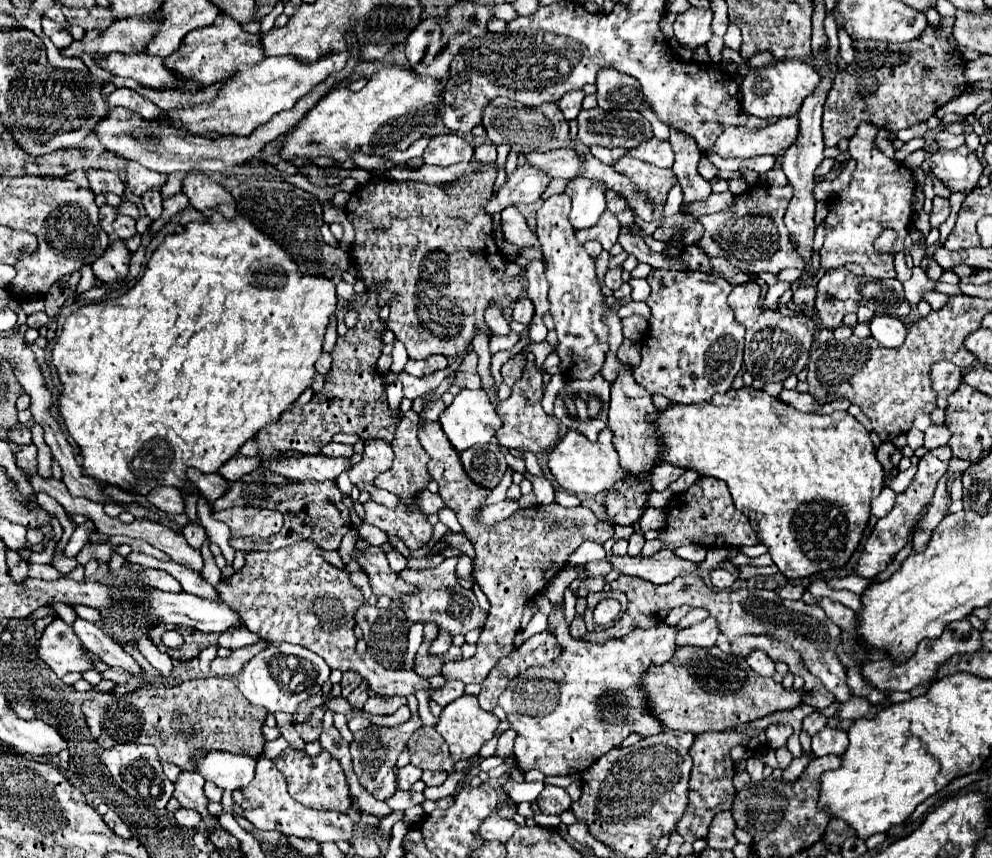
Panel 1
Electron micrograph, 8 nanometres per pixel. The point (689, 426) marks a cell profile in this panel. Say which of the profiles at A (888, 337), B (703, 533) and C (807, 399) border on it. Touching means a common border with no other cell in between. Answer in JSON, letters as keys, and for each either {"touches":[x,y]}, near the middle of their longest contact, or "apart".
{"A":"apart","B":{"touches":[735,505]},"C":{"touches":[793,406]}}

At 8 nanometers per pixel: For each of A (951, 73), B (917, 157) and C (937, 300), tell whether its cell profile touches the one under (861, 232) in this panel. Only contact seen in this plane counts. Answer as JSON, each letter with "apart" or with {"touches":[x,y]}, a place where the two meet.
{"A":{"touches":[864,122]},"B":{"touches":[906,166]},"C":"apart"}

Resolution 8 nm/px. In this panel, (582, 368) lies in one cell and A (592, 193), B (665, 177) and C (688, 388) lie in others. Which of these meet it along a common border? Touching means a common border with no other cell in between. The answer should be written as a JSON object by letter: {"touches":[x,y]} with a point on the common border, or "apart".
{"A":{"touches":[569,211]},"B":"apart","C":"apart"}

